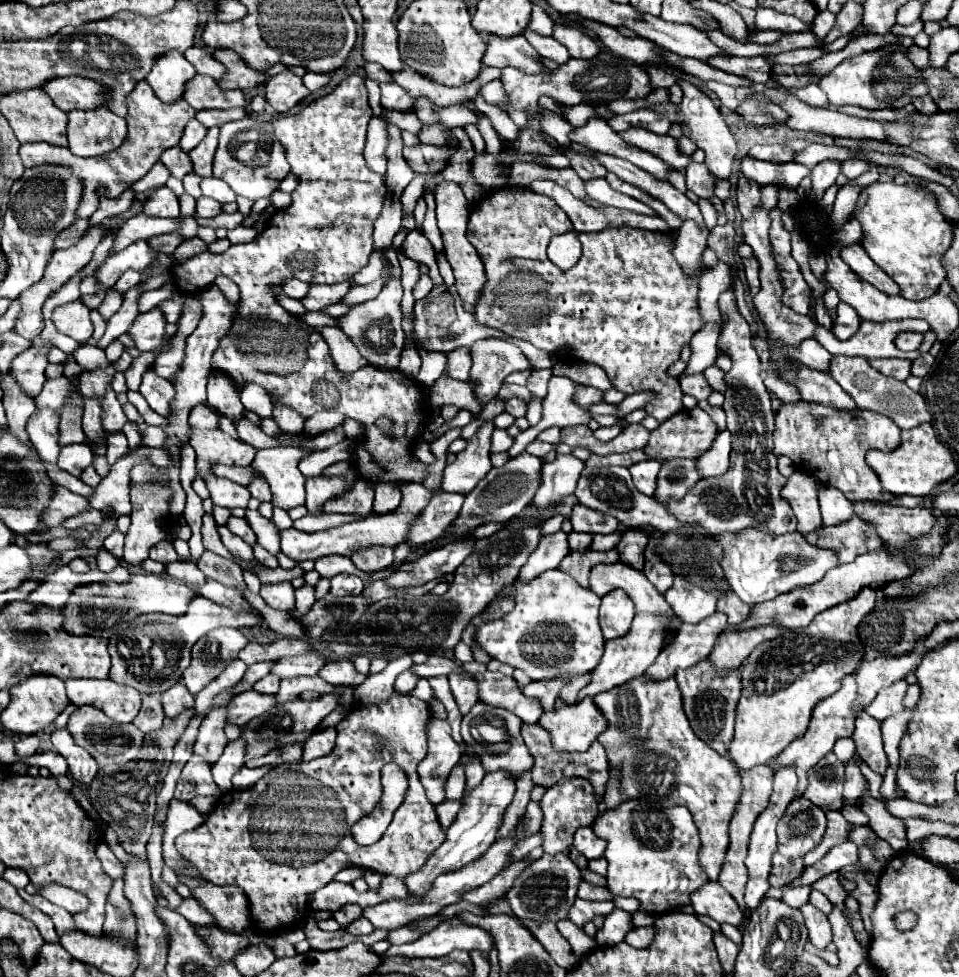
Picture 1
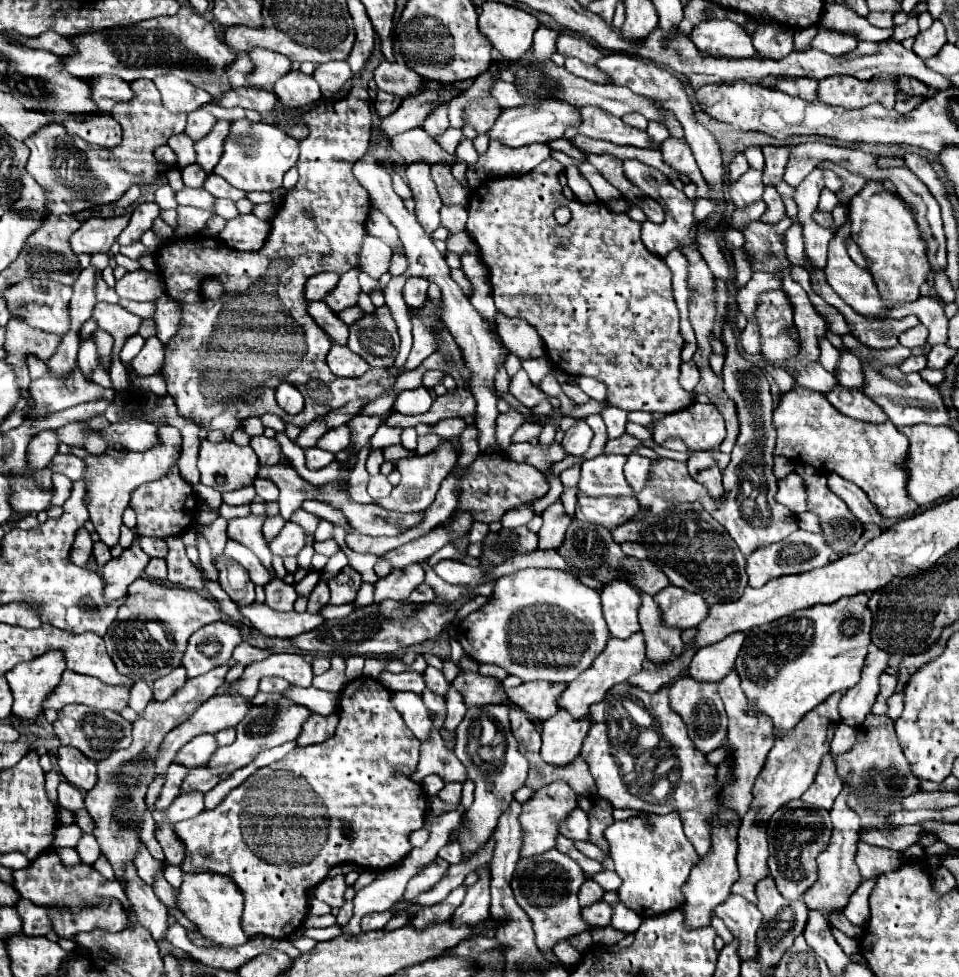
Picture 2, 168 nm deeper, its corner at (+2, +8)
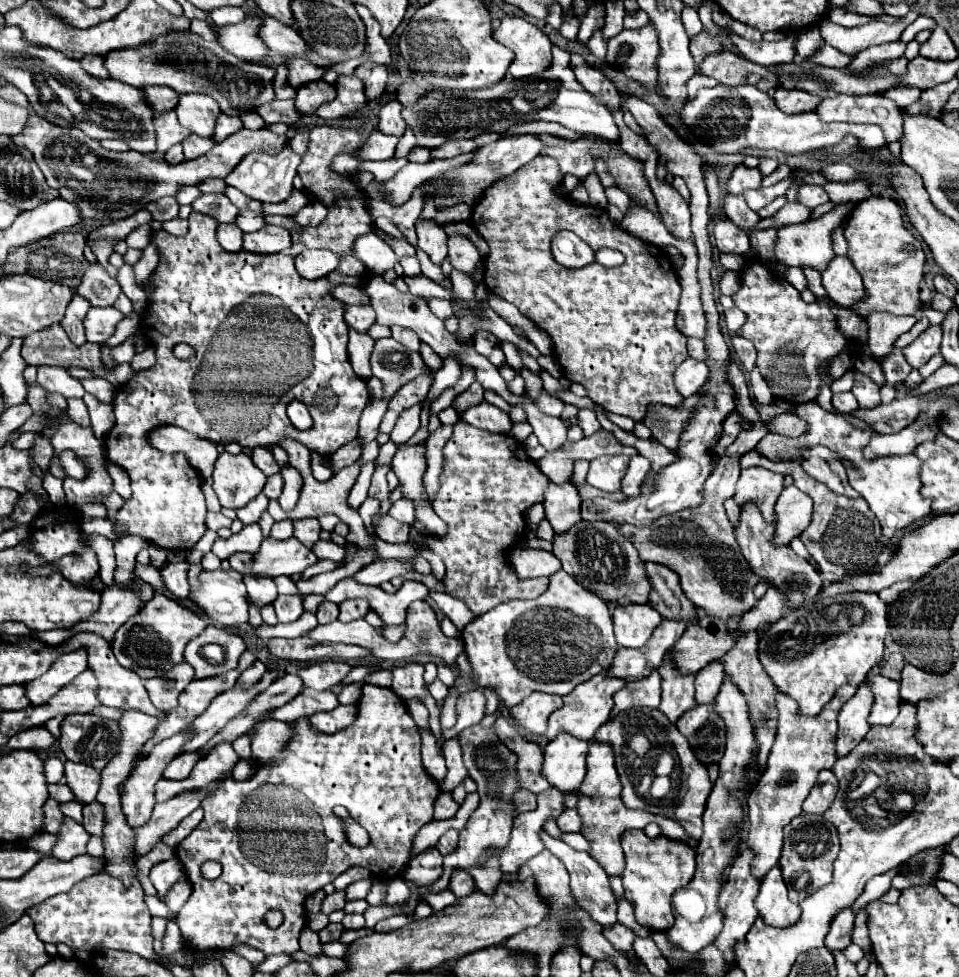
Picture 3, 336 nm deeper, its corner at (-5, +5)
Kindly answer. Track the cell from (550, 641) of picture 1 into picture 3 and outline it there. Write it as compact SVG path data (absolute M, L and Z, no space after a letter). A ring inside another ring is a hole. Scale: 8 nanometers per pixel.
M562 569L550 575L550 585L540 597L490 609L476 617L462 637L476 685L492 689L506 709L522 703L532 691L568 695L576 685L606 671L618 651L608 605Z

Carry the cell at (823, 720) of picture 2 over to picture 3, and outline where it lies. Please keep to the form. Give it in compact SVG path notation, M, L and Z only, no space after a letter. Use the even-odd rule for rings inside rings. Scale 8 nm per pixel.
M846 685L836 691L832 701L818 715L800 715L798 703L792 697L786 697L778 691L778 731L776 741L770 751L766 771L760 777L758 785L748 797L748 819L750 831L744 841L746 849L752 851L752 875L760 881L780 859L782 851L782 829L802 813L802 801L808 797L814 781L822 769L830 769L836 763L834 753L834 733L838 729L836 717L838 709L852 697L856 687Z

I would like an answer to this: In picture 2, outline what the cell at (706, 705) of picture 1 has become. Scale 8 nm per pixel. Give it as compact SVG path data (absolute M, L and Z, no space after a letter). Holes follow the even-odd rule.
M683 676L677 678L675 684L669 690L669 700L671 700L671 708L683 718L691 740L695 742L695 746L701 752L711 752L715 748L719 748L723 744L723 740L727 738L727 714L723 710L723 702L717 694L717 684L713 682L699 682L693 676Z

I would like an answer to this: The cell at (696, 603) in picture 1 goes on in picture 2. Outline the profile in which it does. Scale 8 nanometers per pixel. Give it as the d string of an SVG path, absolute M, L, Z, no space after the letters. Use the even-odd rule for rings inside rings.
M681 592L675 596L677 602L663 602L663 594L655 596L659 606L663 606L663 614L667 614L667 626L679 626L679 630L693 628L701 624L709 616L709 602L705 602L699 594Z

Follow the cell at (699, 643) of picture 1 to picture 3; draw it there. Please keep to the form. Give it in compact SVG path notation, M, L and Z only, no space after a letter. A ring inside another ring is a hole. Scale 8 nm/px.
M652 671L650 675L626 683L620 691L614 693L614 709L610 713L610 719L614 719L620 711L634 709L634 707L648 707L658 709L660 701L660 677L658 671Z

